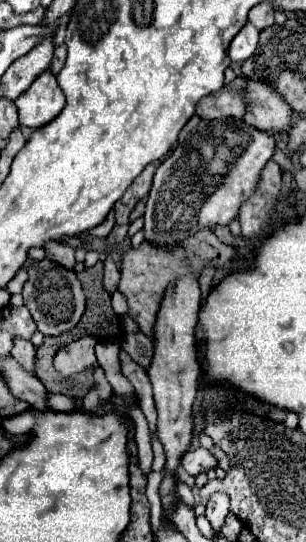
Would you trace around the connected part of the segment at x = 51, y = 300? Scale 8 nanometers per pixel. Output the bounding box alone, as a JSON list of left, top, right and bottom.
[22,258,86,336]

